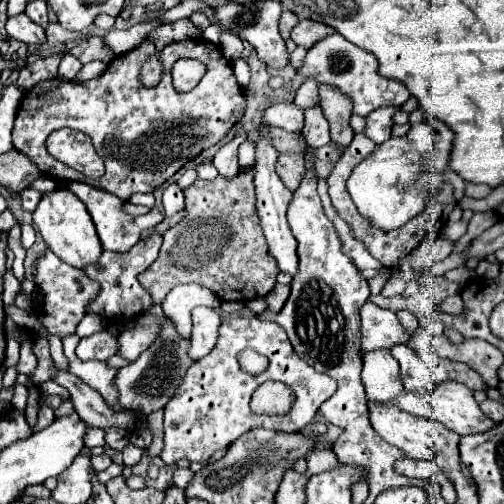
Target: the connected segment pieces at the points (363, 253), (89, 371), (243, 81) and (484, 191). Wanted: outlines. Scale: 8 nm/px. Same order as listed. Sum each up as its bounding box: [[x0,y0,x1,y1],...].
[[318,180,382,270],[62,334,122,410],[233,58,251,89],[466,182,492,198]]

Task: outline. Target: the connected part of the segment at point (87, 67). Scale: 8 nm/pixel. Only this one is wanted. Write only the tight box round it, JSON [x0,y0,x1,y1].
[76,60,106,82]

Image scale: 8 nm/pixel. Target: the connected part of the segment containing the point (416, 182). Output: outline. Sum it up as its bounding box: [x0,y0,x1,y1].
[346,122,454,232]

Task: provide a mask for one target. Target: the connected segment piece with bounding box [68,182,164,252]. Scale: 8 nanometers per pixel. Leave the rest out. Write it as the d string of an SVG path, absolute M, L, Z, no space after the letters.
M70 182L68 186L84 204L86 204L86 210L88 214L92 216L94 220L94 226L98 230L98 238L102 242L102 248L104 250L112 250L112 252L128 252L138 240L140 240L140 234L146 230L146 228L152 228L156 226L158 222L162 222L164 214L156 208L152 208L148 214L144 216L128 216L122 212L122 200L116 198L114 194L106 192L106 190L100 190L100 188L94 188L90 184L84 184L84 182Z

